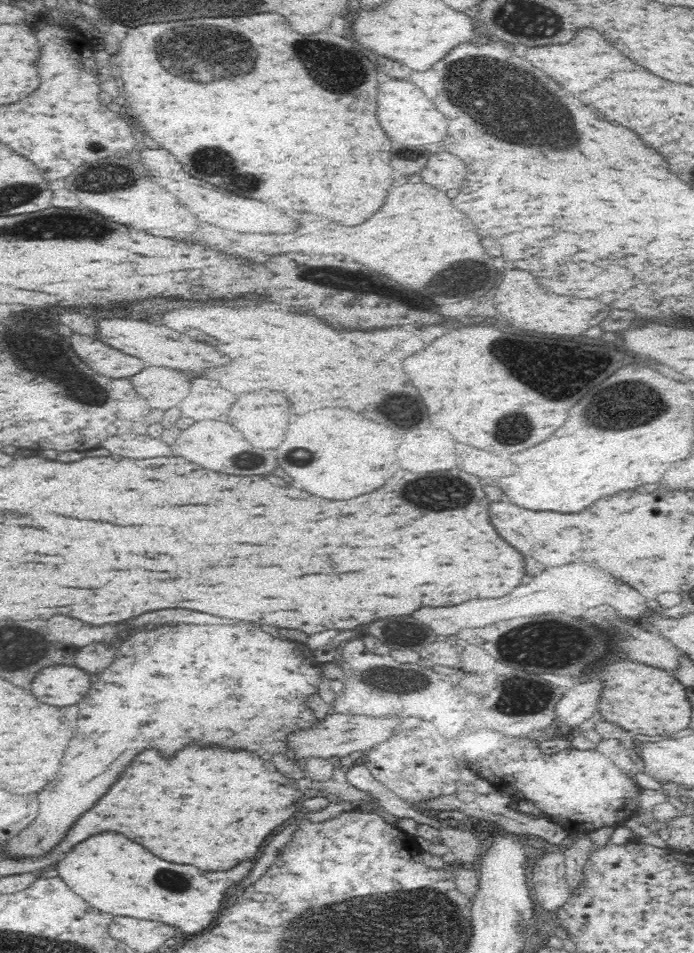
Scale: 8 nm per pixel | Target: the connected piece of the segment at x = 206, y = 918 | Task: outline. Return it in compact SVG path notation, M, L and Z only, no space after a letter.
M100 832L88 840L76 844L66 858L57 862L53 872L60 875L66 884L80 894L90 906L113 917L154 918L174 924L186 932L196 932L214 922L220 900L226 890L254 864L248 860L232 870L232 882L216 872L206 872L196 866L180 866L174 862L160 860L144 846L128 840L120 832Z

